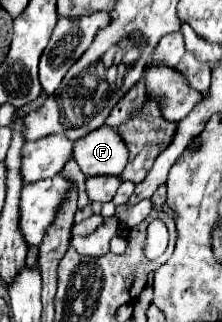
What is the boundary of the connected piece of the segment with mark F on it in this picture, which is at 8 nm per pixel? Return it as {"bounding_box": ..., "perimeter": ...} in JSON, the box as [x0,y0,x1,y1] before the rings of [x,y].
{"bounding_box":[73,125,127,177],"perimeter":[[[107,125],[75,141],[73,159],[85,177],[121,175],[127,165],[127,147],[119,133]]]}

